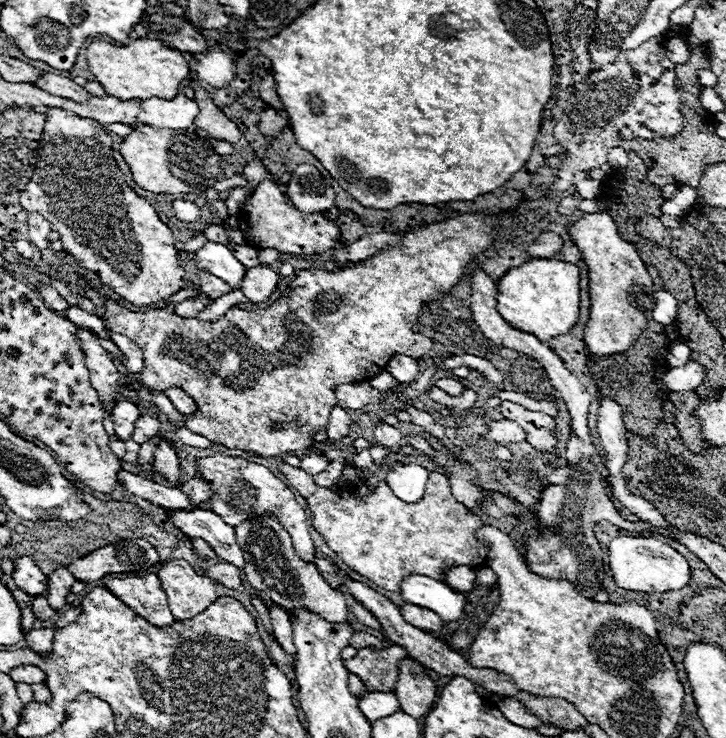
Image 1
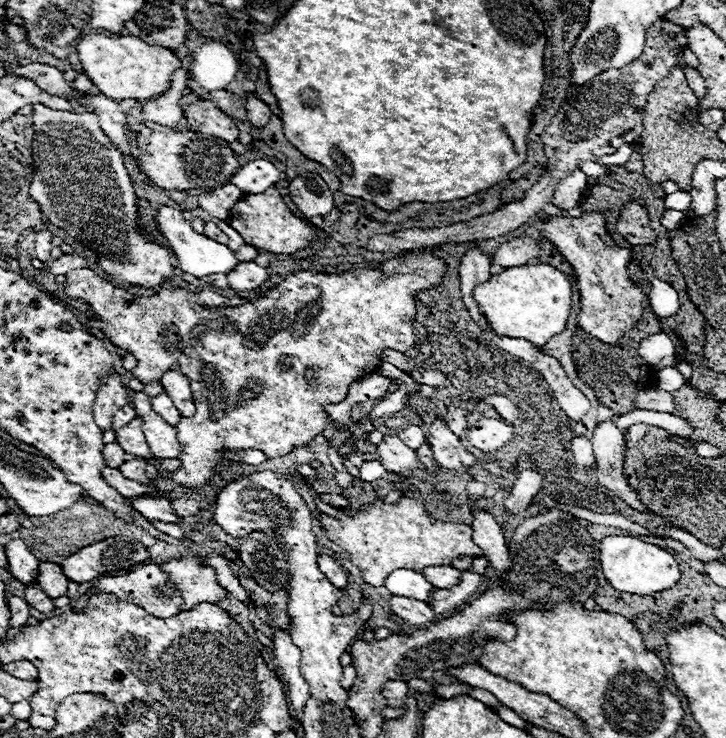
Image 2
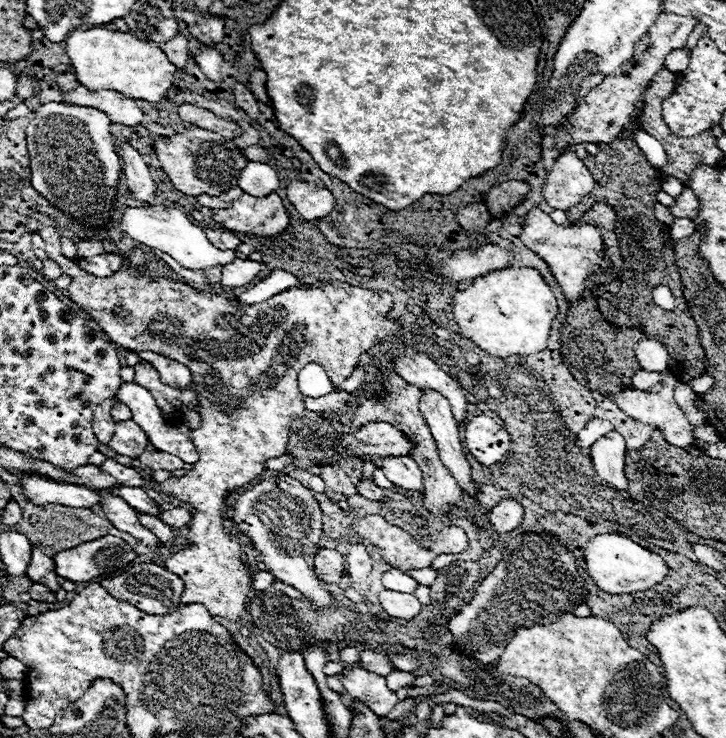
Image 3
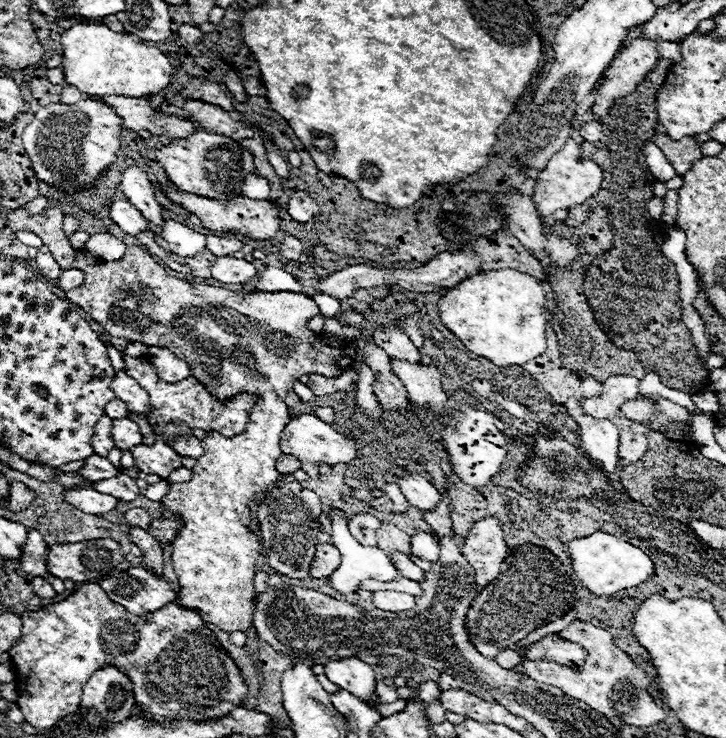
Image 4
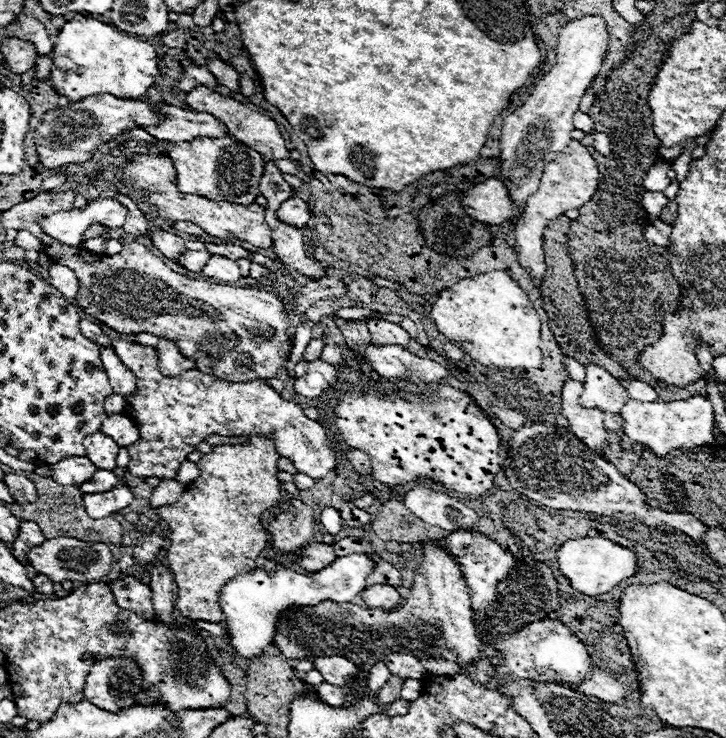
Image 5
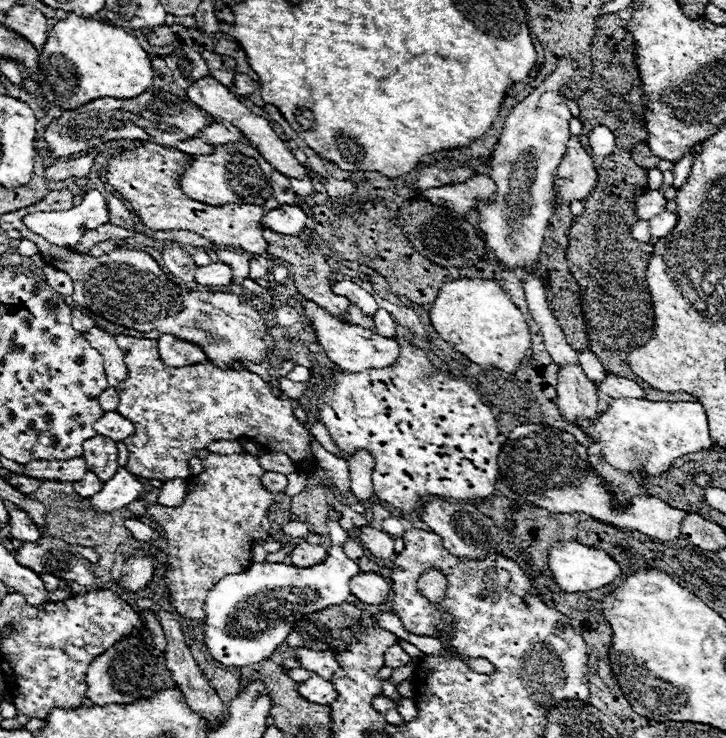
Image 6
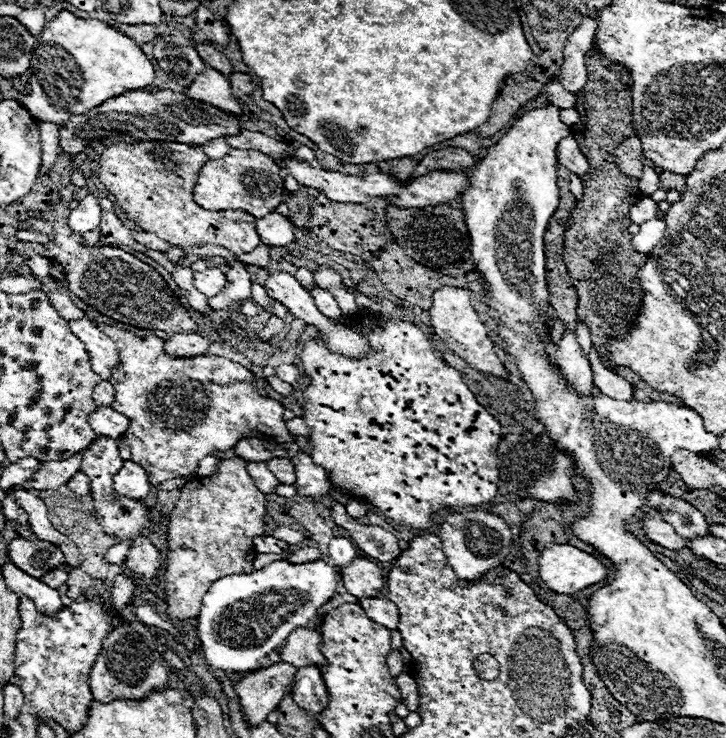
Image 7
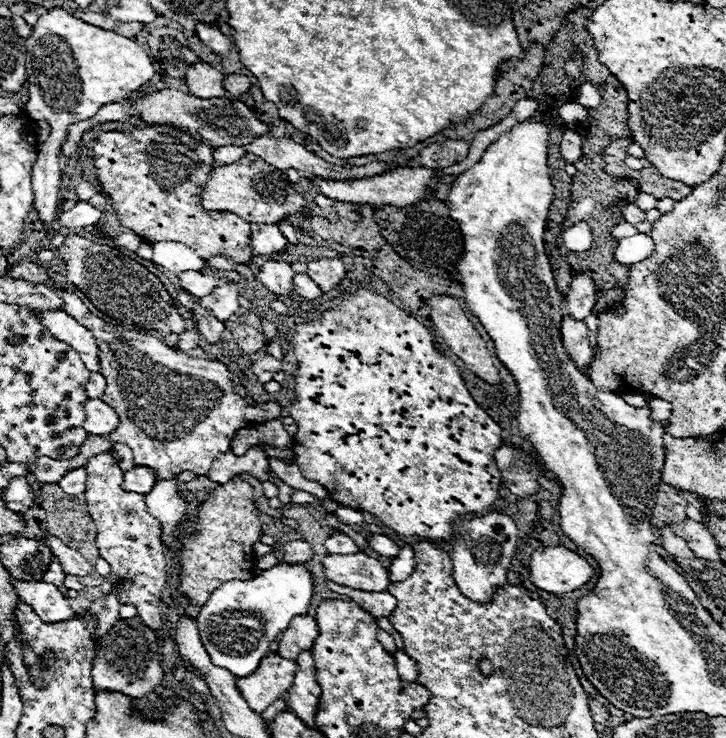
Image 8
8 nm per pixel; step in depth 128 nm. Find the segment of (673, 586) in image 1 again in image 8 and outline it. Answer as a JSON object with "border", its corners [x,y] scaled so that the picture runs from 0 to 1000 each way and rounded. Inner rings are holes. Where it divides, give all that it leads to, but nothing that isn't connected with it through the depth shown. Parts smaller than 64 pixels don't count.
{"border":[[[747,740],[730,756],[730,789],[758,805],[777,805],[815,783],[815,767],[777,740]]]}

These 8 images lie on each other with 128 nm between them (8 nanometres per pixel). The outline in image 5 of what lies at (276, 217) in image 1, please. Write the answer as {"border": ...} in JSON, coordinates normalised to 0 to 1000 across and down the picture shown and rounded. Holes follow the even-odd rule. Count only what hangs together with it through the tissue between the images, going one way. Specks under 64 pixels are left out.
{"border":[[[185,209],[171,228],[171,247],[179,252],[179,257],[193,263],[215,285],[215,290],[226,298],[267,301],[270,306],[275,306],[289,320],[328,322],[328,325],[344,328],[353,336],[372,336],[375,333],[372,309],[364,301],[364,279],[355,279],[355,276],[333,279],[333,276],[317,276],[317,274],[292,274],[292,271],[278,268],[278,266],[245,260],[240,222],[226,209],[218,209],[218,211]]]}

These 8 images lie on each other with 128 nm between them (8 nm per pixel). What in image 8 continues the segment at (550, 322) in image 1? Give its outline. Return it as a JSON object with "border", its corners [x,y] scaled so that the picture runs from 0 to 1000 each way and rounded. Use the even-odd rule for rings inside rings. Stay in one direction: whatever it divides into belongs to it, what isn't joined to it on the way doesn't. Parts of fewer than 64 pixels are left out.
{"border":[[[595,401],[592,404],[592,434],[598,439],[601,455],[612,458],[612,463],[620,469],[620,474],[642,493],[642,499],[647,504],[653,504],[664,518],[669,520],[686,520],[689,518],[689,507],[678,493],[678,482],[669,472],[669,463],[664,461],[661,450],[650,442],[650,436],[642,431],[639,420],[634,417],[634,412],[628,409],[628,404],[623,401]]]}

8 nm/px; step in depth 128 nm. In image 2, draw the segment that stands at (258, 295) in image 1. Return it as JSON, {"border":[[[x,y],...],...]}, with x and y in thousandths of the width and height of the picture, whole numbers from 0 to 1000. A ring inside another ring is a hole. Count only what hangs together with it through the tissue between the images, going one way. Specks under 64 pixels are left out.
{"border":[[[328,355],[328,360],[317,366],[311,377],[320,393],[344,396],[344,393],[355,393],[369,379],[369,371],[366,371],[366,363],[355,360],[353,355]]]}

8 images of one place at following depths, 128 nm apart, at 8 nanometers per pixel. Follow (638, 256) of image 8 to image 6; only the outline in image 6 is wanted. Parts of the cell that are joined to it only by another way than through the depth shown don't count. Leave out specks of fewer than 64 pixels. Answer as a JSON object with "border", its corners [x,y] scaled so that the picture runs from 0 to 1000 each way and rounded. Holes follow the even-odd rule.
{"border":[[[912,287],[904,295],[898,295],[893,301],[893,306],[895,306],[898,325],[909,325],[912,320],[917,320],[931,306],[931,290],[928,287]]]}

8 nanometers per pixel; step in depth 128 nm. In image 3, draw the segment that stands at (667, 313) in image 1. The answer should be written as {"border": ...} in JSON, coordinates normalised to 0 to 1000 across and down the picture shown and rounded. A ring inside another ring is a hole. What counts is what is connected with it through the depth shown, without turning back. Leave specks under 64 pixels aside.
{"border":[[[906,388],[906,390],[901,393],[898,404],[901,404],[901,409],[904,409],[909,417],[915,417],[915,420],[928,420],[928,417],[931,417],[931,407],[928,407],[926,396],[923,396],[917,388]]]}

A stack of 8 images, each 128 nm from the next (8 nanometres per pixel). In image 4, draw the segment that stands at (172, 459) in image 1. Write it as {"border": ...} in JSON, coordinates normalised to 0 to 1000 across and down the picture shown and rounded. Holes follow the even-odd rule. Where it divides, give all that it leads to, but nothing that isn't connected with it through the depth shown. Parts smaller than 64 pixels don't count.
{"border":[[[160,501],[152,526],[157,528],[160,539],[168,539],[168,545],[179,550],[179,558],[190,558],[204,566],[204,534],[196,523],[190,523],[190,518],[185,518],[185,512],[179,512],[174,504]],[[262,591],[262,593],[245,593],[245,596],[237,602],[237,607],[240,607],[245,615],[251,615],[251,618],[264,618],[264,621],[275,621],[275,618],[281,615],[281,610],[278,610],[278,604],[275,604],[275,596],[267,593],[267,591]]]}

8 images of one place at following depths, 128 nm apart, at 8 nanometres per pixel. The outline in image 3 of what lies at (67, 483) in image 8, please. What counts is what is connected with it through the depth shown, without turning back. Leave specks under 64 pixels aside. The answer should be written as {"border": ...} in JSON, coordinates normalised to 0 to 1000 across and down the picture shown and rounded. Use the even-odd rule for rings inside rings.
{"border":[[[160,659],[160,661],[152,661],[149,667],[157,667],[163,669],[171,680],[179,680],[179,686],[185,686],[185,691],[193,691],[193,694],[201,694],[201,696],[220,696],[215,680],[190,659]]]}

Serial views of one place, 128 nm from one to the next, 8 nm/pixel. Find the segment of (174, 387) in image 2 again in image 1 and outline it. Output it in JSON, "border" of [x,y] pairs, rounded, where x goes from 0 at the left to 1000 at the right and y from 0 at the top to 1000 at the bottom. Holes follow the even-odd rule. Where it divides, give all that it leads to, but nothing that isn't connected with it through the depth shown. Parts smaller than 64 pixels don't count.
{"border":[[[234,526],[234,528],[229,528],[229,537],[240,545],[245,558],[251,558],[251,561],[267,561],[270,558],[270,545],[251,526]]]}

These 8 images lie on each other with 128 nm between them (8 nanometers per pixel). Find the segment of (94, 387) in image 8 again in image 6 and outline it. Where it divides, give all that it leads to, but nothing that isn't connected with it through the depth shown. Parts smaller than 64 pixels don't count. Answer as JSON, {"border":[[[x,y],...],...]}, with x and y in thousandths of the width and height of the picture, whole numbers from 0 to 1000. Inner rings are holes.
{"border":[[[149,523],[138,537],[135,537],[135,545],[140,550],[140,556],[160,556],[163,553],[163,531]]]}

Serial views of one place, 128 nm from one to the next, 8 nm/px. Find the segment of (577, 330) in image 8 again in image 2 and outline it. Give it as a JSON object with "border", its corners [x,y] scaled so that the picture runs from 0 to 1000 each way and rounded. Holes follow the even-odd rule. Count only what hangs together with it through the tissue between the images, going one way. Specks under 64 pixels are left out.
{"border":[[[840,569],[824,575],[815,591],[818,602],[818,618],[821,618],[821,650],[826,659],[843,664],[851,675],[865,680],[873,691],[890,694],[890,686],[879,678],[871,659],[862,653],[862,645],[857,642],[860,634],[860,585],[851,583]]]}

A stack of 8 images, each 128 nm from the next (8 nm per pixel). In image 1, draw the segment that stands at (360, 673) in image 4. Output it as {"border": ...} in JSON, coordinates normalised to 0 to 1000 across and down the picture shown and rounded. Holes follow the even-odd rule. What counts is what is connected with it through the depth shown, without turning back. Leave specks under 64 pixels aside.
{"border":[[[556,894],[551,900],[551,921],[543,935],[554,965],[581,973],[592,965],[598,949],[601,949],[601,927],[592,921],[587,911],[579,911],[579,900],[573,894]],[[567,908],[579,916],[570,919]]]}

